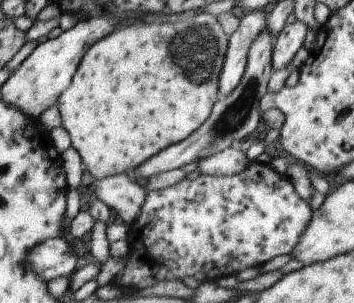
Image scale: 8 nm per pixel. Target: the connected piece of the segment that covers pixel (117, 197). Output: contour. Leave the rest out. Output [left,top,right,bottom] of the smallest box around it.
[93,174,148,225]

